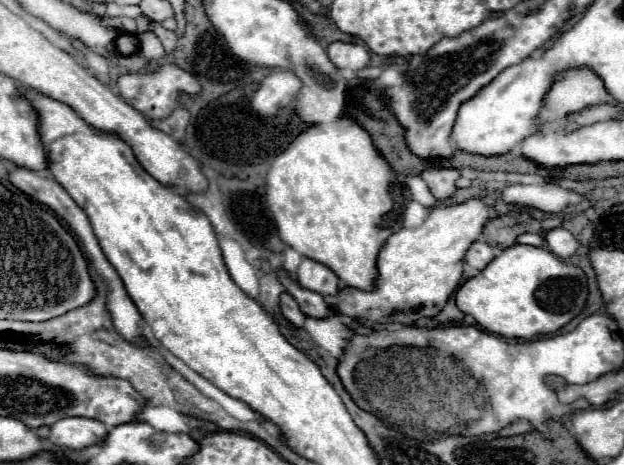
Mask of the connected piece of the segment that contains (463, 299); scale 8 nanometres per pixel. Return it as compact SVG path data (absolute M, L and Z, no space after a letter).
M514 244L496 256L480 274L466 280L456 292L456 306L470 314L480 328L504 336L526 338L550 334L568 324L586 304L586 276L578 266L564 264L552 252Z

